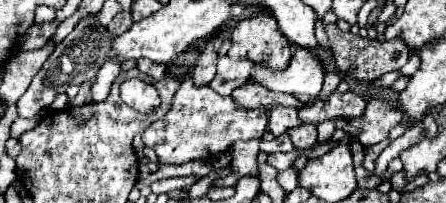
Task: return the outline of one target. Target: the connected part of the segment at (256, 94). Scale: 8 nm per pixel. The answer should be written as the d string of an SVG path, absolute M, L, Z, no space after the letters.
M245 83L243 87L237 87L231 93L231 99L235 101L235 105L243 107L243 109L257 109L257 107L265 107L271 109L273 105L293 105L293 107L301 107L301 103L287 93L275 93L267 87L261 87L257 83Z

